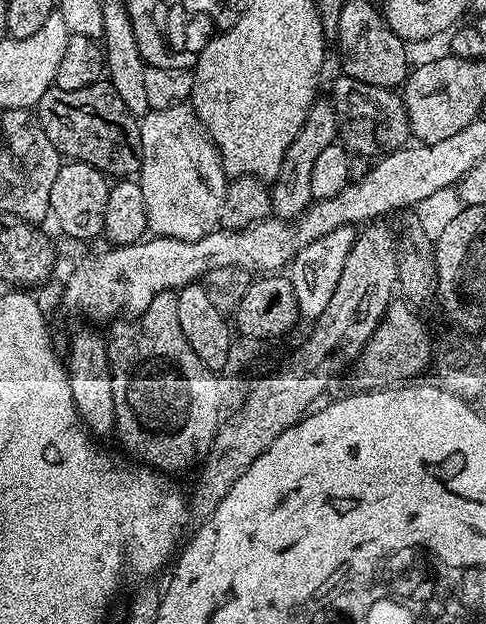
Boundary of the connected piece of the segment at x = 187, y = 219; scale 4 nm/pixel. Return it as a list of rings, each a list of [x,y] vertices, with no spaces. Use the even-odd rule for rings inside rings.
[[[188,104],[161,110],[149,109],[148,113],[139,119],[139,124],[140,173],[138,181],[142,188],[142,200],[146,200],[146,220],[149,231],[158,238],[173,238],[182,242],[202,240],[202,236],[206,236],[220,226],[222,200],[228,187],[216,145],[204,131],[200,117]]]

